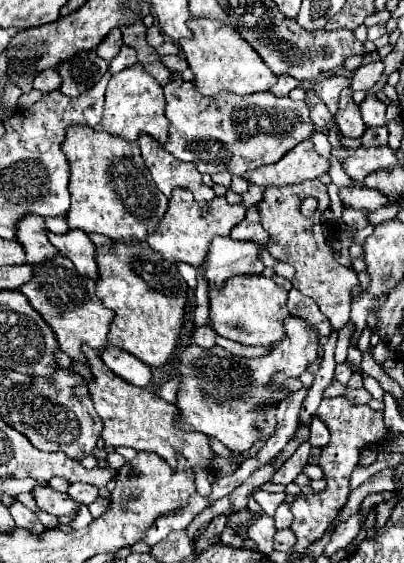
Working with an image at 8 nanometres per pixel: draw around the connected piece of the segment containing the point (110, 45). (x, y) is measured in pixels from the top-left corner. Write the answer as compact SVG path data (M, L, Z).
M114 29L114 31L110 31L110 35L106 35L106 39L98 45L96 53L98 53L98 57L102 57L104 61L112 61L112 59L118 55L120 47L122 47L122 33L120 33L120 29Z

